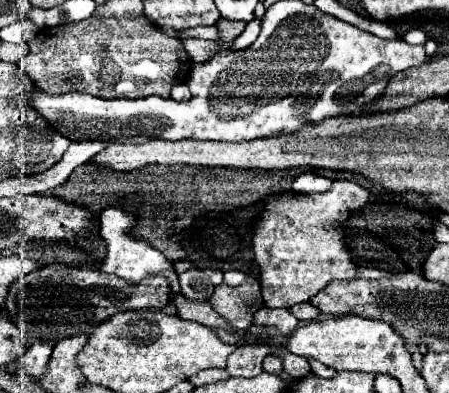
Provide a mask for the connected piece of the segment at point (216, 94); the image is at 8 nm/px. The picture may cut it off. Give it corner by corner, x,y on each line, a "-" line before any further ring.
300,1
274,3
264,19
258,39
242,51
214,55
206,63
196,63
190,71
188,87
192,99
178,103
164,97
142,99
100,99
84,93
66,95
32,95
34,109
64,137
72,141
120,141
144,143
150,139
218,139
218,141
246,141
258,137
272,137
278,133
298,131
308,121
322,121
326,117
358,113
366,103
372,103
386,87
392,75
428,59
422,45
410,45
402,39
380,39
346,21
318,11
314,5

